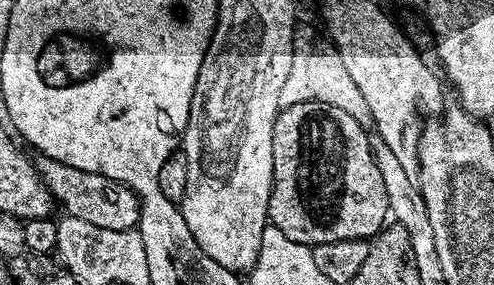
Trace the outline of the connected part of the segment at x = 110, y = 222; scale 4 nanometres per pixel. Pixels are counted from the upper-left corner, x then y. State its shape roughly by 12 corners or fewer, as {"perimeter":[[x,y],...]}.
{"perimeter":[[38,158],[65,215],[103,229],[140,224],[141,200],[124,184]]}

